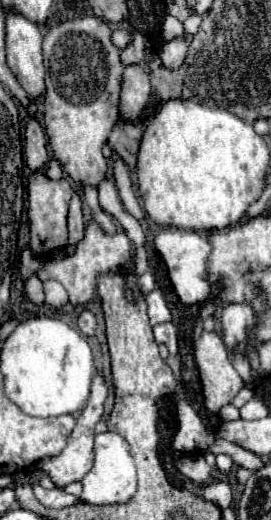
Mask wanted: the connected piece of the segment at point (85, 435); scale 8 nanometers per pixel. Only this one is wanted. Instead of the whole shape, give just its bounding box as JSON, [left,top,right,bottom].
[37,373,107,489]

